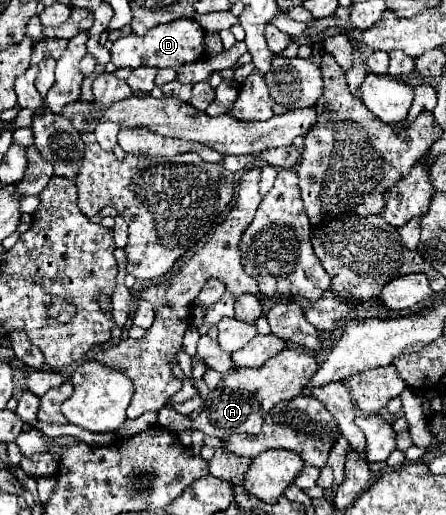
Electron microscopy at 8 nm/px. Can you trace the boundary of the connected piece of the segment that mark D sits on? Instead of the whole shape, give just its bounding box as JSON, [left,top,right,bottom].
[111,19,205,67]

